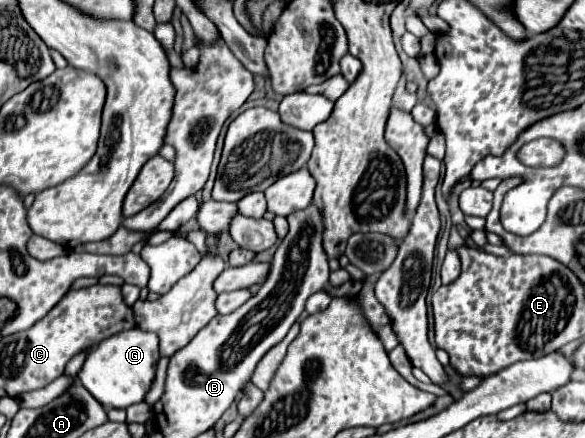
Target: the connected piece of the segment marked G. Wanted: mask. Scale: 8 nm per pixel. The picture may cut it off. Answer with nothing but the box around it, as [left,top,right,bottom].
[79,327,159,409]

